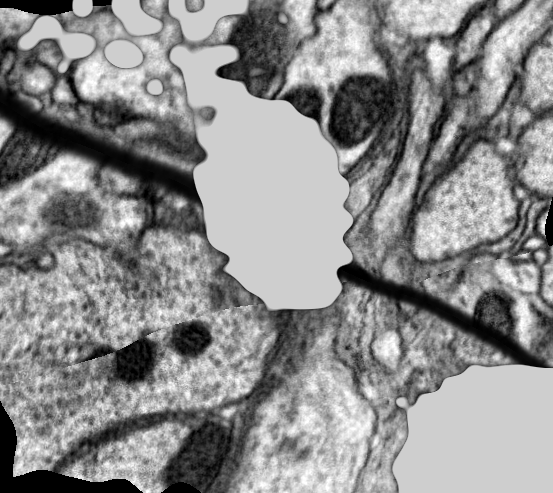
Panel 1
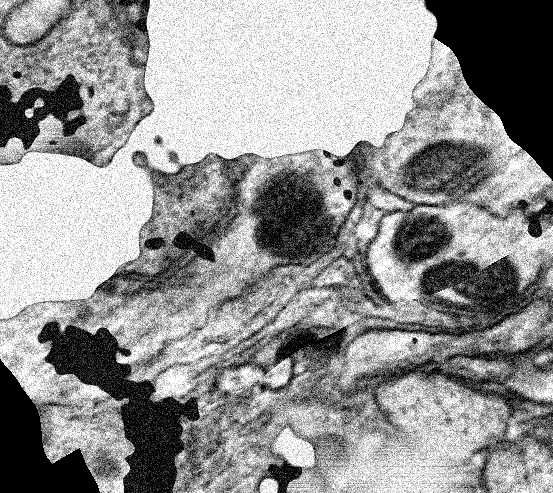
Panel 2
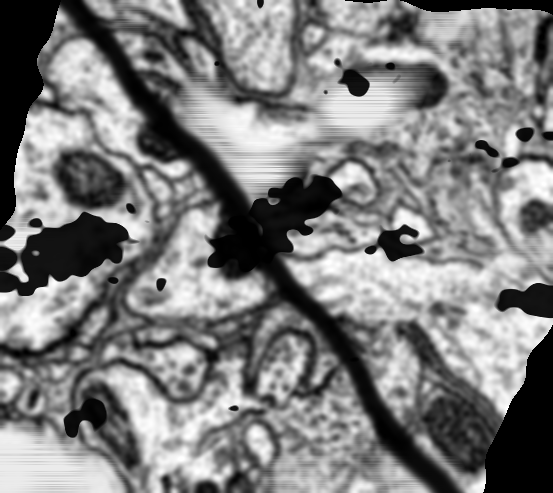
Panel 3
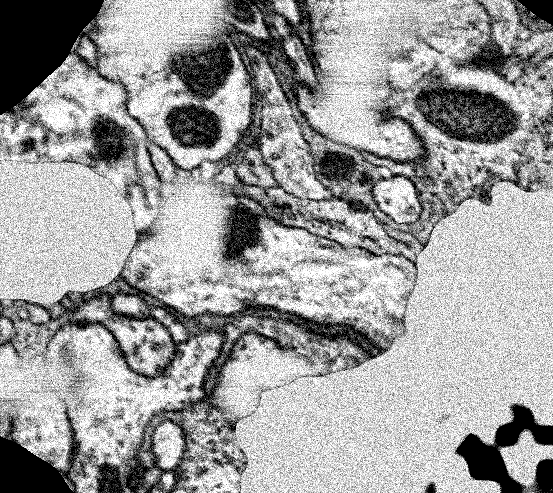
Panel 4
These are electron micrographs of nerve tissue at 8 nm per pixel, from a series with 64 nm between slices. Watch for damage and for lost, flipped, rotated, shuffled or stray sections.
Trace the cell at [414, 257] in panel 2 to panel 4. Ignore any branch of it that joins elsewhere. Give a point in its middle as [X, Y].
[186, 84]

